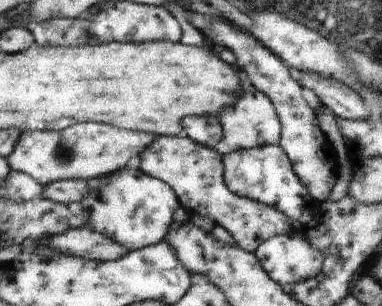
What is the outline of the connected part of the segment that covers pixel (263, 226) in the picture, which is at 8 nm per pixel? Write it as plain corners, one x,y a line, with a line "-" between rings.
188,135
159,136
154,143
138,155
139,169
170,184
180,205
190,216
203,215
215,220
232,235
235,244
245,252
254,253
267,239
285,234
292,229
291,220
277,209
256,200
236,195
224,179
224,161
214,148
190,139

